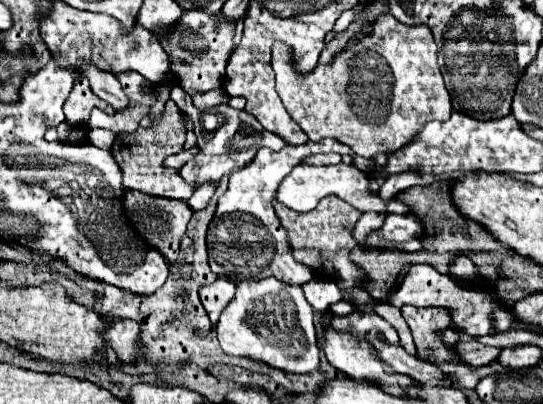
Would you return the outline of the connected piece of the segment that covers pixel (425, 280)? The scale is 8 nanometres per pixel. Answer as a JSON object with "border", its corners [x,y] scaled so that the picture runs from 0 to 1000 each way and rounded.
{"border":[[[766,656],[766,661],[755,661],[748,691],[740,696],[737,715],[718,730],[711,740],[711,750],[726,755],[726,760],[744,760],[744,755],[762,755],[762,760],[818,760],[825,775],[829,775],[829,790],[832,790],[832,814],[840,824],[855,824],[855,829],[866,829],[866,834],[884,834],[884,829],[902,829],[902,824],[913,824],[913,819],[932,819],[939,814],[943,804],[936,800],[936,770],[932,760],[921,765],[917,750],[906,750],[906,740],[899,740],[895,730],[888,730],[884,715],[869,715],[869,725],[877,725],[880,735],[880,750],[888,755],[884,770],[869,765],[869,750],[862,750],[862,715],[847,715],[832,686],[821,686],[821,681],[810,681],[799,661],[781,661],[781,656]]]}

